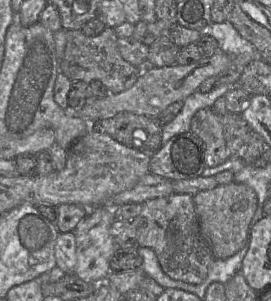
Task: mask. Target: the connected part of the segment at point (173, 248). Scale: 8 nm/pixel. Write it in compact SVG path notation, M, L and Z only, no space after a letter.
M173 193L166 197L159 197L159 198L147 200L141 204L141 212L136 218L134 218L133 220L123 220L123 221L134 221L134 225L137 230L137 245L140 247L151 248L155 252L157 259L159 261L160 267L162 268L163 272L166 275L168 275L173 280L179 280L185 283L196 285L196 284L202 283L206 279L209 273L209 270L211 268L211 265L215 261L215 257L213 256L209 246L207 245L207 243L205 242L205 240L202 238L200 234L199 222L198 222L198 218L195 213L193 196L194 195L190 195L186 193L185 194Z

